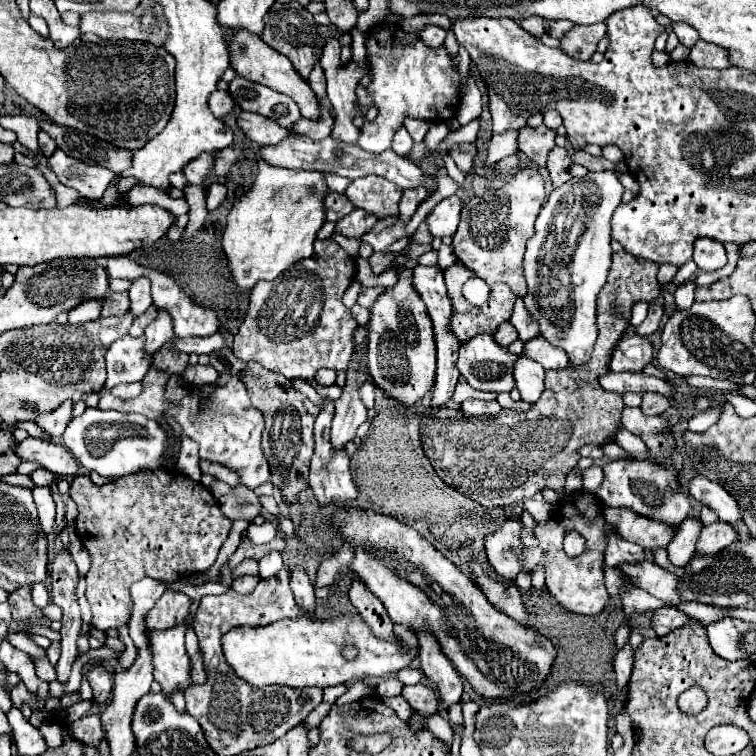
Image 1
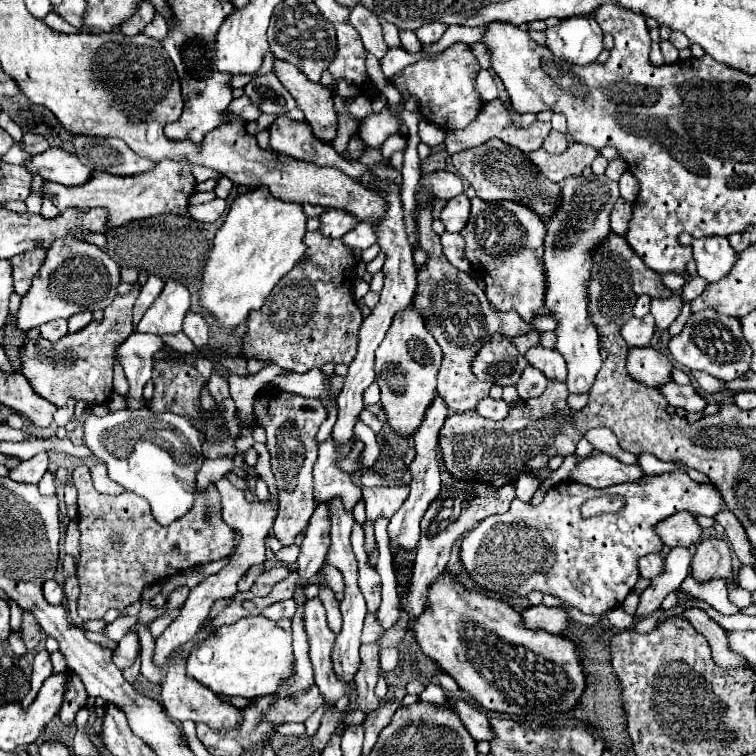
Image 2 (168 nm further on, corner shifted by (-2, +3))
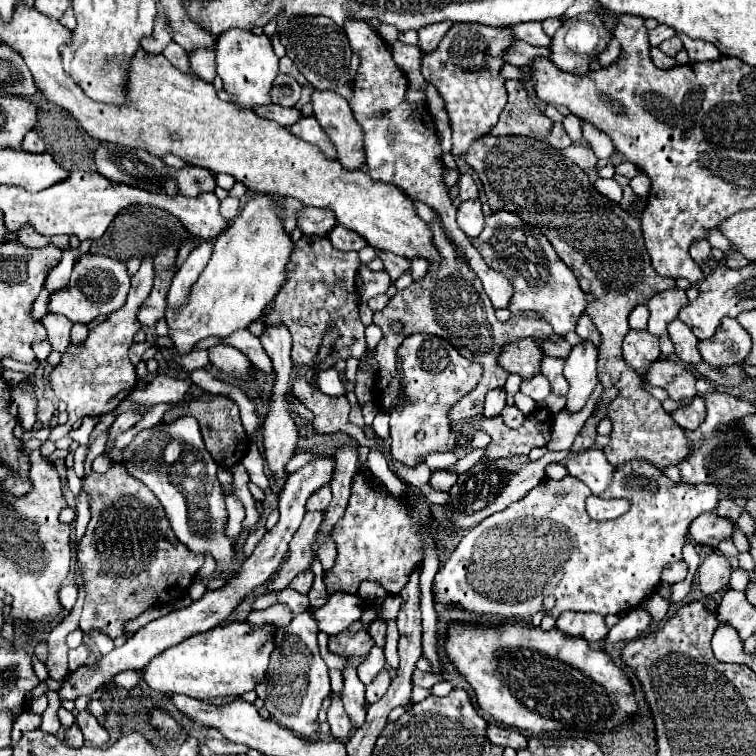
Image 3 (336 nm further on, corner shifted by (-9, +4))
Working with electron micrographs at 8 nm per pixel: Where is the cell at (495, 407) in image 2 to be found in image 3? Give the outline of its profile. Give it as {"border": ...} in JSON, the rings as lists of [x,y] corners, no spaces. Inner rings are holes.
{"border":[[[505,406],[503,412],[501,412],[501,418],[505,420],[505,424],[507,424],[509,428],[519,428],[519,426],[525,422],[527,416],[525,416],[517,406]]]}

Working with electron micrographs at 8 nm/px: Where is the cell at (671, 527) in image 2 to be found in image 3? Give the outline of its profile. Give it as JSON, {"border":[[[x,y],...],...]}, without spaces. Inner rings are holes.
{"border":[[[707,512],[697,516],[697,520],[693,520],[691,528],[689,528],[689,538],[695,544],[701,546],[713,546],[717,548],[717,544],[725,538],[731,538],[735,528],[735,522],[731,522],[729,518],[721,518],[715,512]]]}

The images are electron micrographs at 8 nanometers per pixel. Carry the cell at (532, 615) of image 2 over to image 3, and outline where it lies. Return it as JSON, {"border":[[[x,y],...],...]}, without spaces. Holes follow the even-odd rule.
{"border":[[[563,612],[563,616],[557,618],[557,628],[569,636],[585,638],[587,642],[599,642],[609,632],[603,616],[577,612]]]}

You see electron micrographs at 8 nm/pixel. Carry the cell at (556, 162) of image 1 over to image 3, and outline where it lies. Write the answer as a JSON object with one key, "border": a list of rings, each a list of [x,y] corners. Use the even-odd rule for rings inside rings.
{"border":[[[555,122],[553,124],[551,134],[549,134],[549,144],[555,146],[555,148],[559,148],[559,150],[561,148],[567,148],[571,144],[571,138],[567,136],[567,132],[565,132],[565,128],[563,128],[561,122]]]}

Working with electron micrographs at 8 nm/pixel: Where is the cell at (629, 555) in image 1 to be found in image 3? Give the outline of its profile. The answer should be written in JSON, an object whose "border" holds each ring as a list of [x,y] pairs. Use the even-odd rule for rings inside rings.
{"border":[[[681,560],[681,562],[675,562],[675,564],[667,566],[667,568],[663,570],[661,580],[667,582],[667,584],[677,584],[677,582],[683,582],[683,580],[687,578],[687,572],[689,572],[689,568],[687,568],[685,560]]]}

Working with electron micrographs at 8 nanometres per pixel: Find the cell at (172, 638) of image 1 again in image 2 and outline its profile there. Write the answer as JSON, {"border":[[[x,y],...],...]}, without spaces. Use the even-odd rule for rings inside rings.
{"border":[[[174,655],[168,659],[166,677],[162,683],[162,705],[172,719],[178,719],[178,721],[190,719],[194,723],[202,721],[202,723],[208,723],[212,729],[232,729],[240,723],[240,711],[236,707],[220,701],[208,687],[204,687],[198,681],[192,681],[192,677],[188,677],[186,657],[182,657],[182,655]]]}

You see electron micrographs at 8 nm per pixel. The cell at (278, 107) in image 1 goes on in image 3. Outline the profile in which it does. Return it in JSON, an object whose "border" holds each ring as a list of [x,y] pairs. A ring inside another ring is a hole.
{"border":[[[279,74],[275,78],[275,84],[271,88],[273,104],[285,106],[285,108],[295,108],[295,104],[299,102],[299,96],[301,96],[301,86],[297,84],[295,78],[291,78],[287,74]]]}

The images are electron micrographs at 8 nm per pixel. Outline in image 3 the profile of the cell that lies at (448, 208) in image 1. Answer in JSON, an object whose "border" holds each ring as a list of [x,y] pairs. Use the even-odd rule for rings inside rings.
{"border":[[[467,200],[467,202],[459,204],[457,226],[469,238],[475,238],[483,232],[485,216],[483,216],[483,210],[481,210],[481,200]]]}

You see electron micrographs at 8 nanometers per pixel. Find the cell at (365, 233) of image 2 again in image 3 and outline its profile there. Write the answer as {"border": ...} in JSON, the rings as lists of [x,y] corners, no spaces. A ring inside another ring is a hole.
{"border":[[[333,226],[333,230],[327,234],[327,238],[339,250],[355,250],[355,252],[359,252],[361,248],[367,246],[367,242],[361,236],[355,236],[355,232],[347,232],[345,228],[339,228],[339,226]]]}

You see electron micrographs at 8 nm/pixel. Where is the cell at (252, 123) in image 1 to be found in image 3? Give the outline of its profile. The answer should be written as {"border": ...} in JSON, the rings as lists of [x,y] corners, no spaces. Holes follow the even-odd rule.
{"border":[[[307,116],[303,120],[299,120],[297,124],[291,126],[291,132],[305,140],[305,142],[311,142],[315,144],[323,154],[327,154],[329,158],[335,158],[337,152],[335,152],[335,144],[331,142],[331,138],[325,134],[325,130],[319,126],[319,122],[313,118],[313,116]]]}

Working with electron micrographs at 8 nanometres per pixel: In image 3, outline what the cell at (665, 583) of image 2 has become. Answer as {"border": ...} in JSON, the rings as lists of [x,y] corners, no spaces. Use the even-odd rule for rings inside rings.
{"border":[[[635,608],[629,614],[625,614],[607,634],[605,642],[607,644],[627,644],[635,638],[639,638],[651,624],[651,616],[647,616],[647,612],[643,608]]]}

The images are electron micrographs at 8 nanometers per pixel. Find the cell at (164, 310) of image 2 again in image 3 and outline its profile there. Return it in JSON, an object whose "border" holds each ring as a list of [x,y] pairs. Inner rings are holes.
{"border":[[[211,242],[199,244],[189,254],[189,258],[181,264],[177,274],[173,276],[173,282],[171,282],[171,288],[169,288],[169,294],[167,294],[167,304],[169,306],[183,306],[185,304],[185,300],[189,296],[189,290],[191,290],[191,284],[199,278],[199,274],[207,266],[211,254],[213,254],[213,244]]]}

